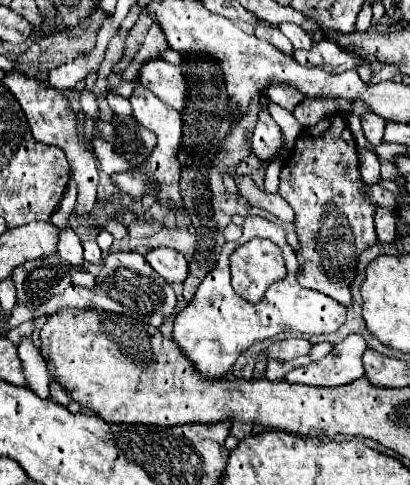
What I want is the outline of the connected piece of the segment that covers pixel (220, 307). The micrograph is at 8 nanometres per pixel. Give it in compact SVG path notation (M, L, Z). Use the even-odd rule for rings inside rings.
M247 216L243 224L243 236L237 242L227 242L223 246L215 268L203 278L193 300L175 316L173 340L203 378L223 378L235 364L235 358L247 346L259 342L259 338L263 336L279 332L299 332L304 335L329 334L337 331L343 322L345 322L345 306L341 306L339 302L317 290L307 290L299 286L297 258L293 248L285 240L285 230L279 224L273 224L265 218ZM253 236L269 238L271 242L275 242L281 248L287 266L287 276L271 284L257 304L243 300L233 290L229 274L229 254L241 244L249 242Z

